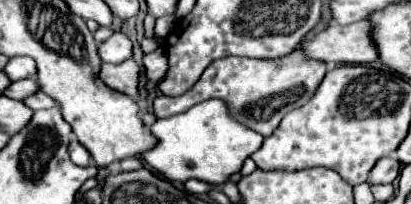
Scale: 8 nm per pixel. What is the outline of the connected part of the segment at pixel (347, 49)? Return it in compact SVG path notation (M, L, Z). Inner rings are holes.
M358 21L346 27L328 25L324 31L308 37L300 51L308 59L334 65L368 65L378 59L370 41L368 21Z

